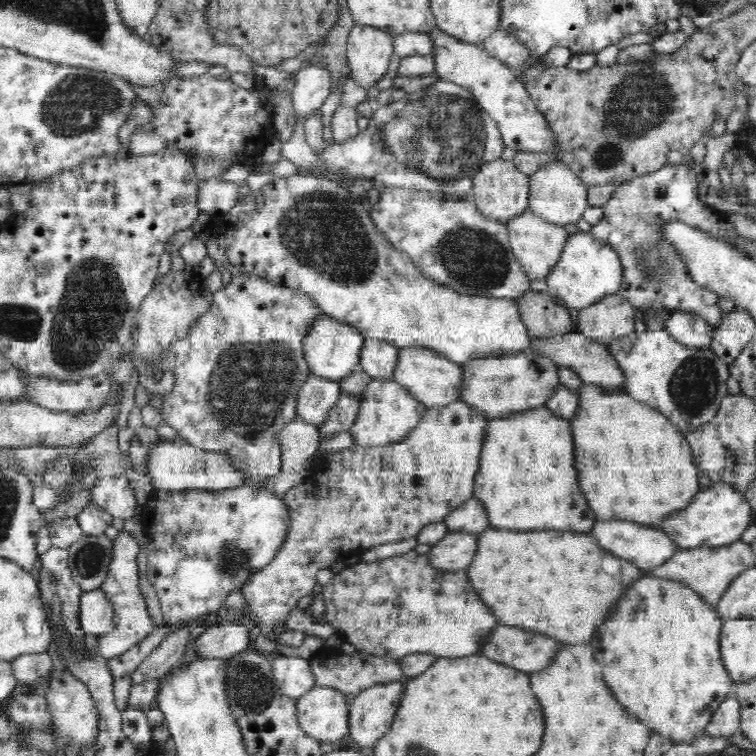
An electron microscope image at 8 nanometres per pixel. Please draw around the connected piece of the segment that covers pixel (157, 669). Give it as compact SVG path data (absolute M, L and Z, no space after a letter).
M187 627L170 632L165 640L154 648L129 676L132 686L146 682L150 678L156 678L165 671L166 667L174 666L174 662L182 658L188 636Z

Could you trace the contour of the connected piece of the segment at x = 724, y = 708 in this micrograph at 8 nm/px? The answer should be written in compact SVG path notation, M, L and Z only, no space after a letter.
M732 693L713 714L711 723L705 728L706 735L726 736L741 730L742 707Z

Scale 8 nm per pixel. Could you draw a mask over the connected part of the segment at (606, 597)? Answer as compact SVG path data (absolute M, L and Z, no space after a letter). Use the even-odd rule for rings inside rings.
M488 528L479 536L478 554L467 572L476 594L494 608L498 622L532 628L570 645L588 642L598 626L608 620L624 592L650 575L650 570L638 568L627 558L618 556L616 560L590 534ZM618 562L620 580L616 580Z

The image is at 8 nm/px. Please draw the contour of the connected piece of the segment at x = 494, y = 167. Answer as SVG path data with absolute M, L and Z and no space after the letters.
M509 160L490 162L473 176L474 202L486 217L506 224L529 210L530 179Z

